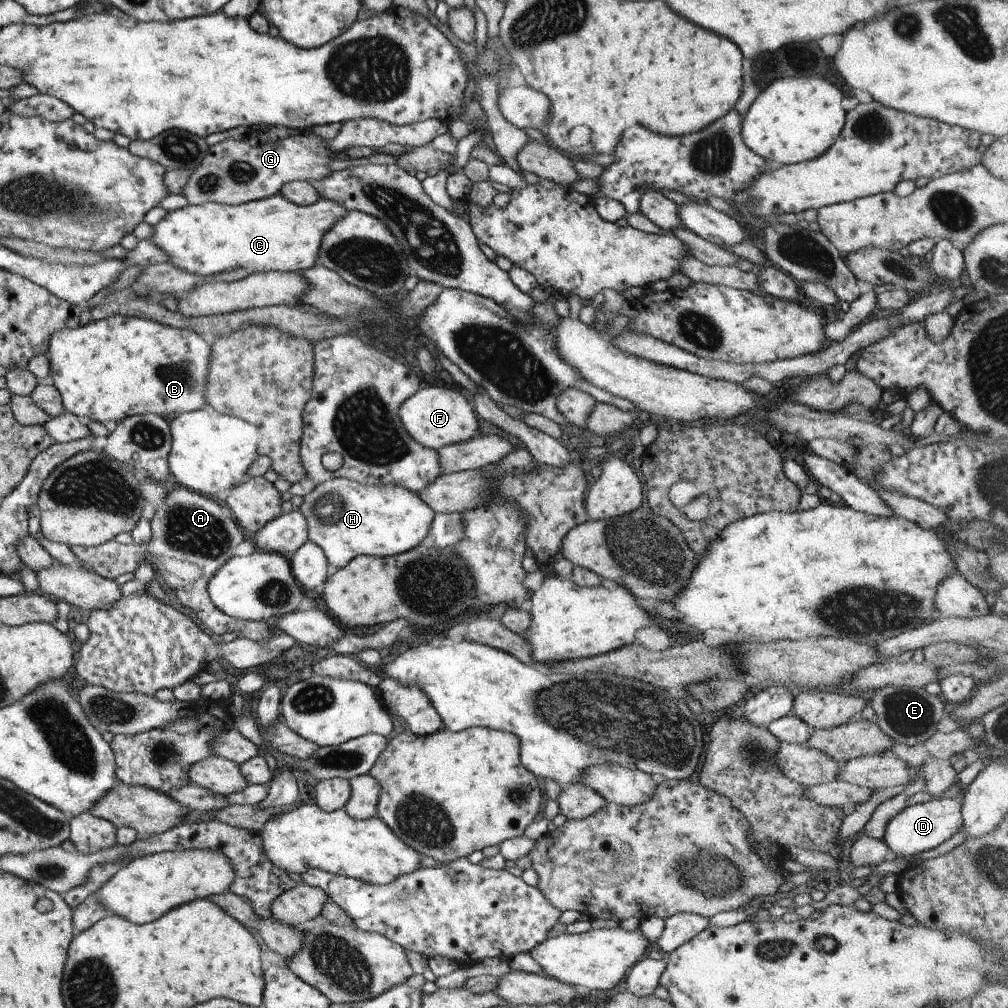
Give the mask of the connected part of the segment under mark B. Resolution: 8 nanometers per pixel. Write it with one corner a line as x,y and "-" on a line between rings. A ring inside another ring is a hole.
115,315
77,328
62,328
50,336
48,360
54,388
60,392
67,413
81,420
122,422
124,418
156,414
170,422
174,416
207,407
204,400
210,366
210,344
192,329
176,329
154,320

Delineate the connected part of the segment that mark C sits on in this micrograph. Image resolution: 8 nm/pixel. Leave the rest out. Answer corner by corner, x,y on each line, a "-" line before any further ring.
282,194
240,205
188,205
180,210
167,212
166,216
153,226
153,235
148,240
165,252
168,257
166,263
170,266
176,266
178,270
190,272
201,279
224,274
234,268
244,268
249,274
269,271
299,272
316,265
324,234
348,212
344,206
328,198
319,199
310,206
296,206

